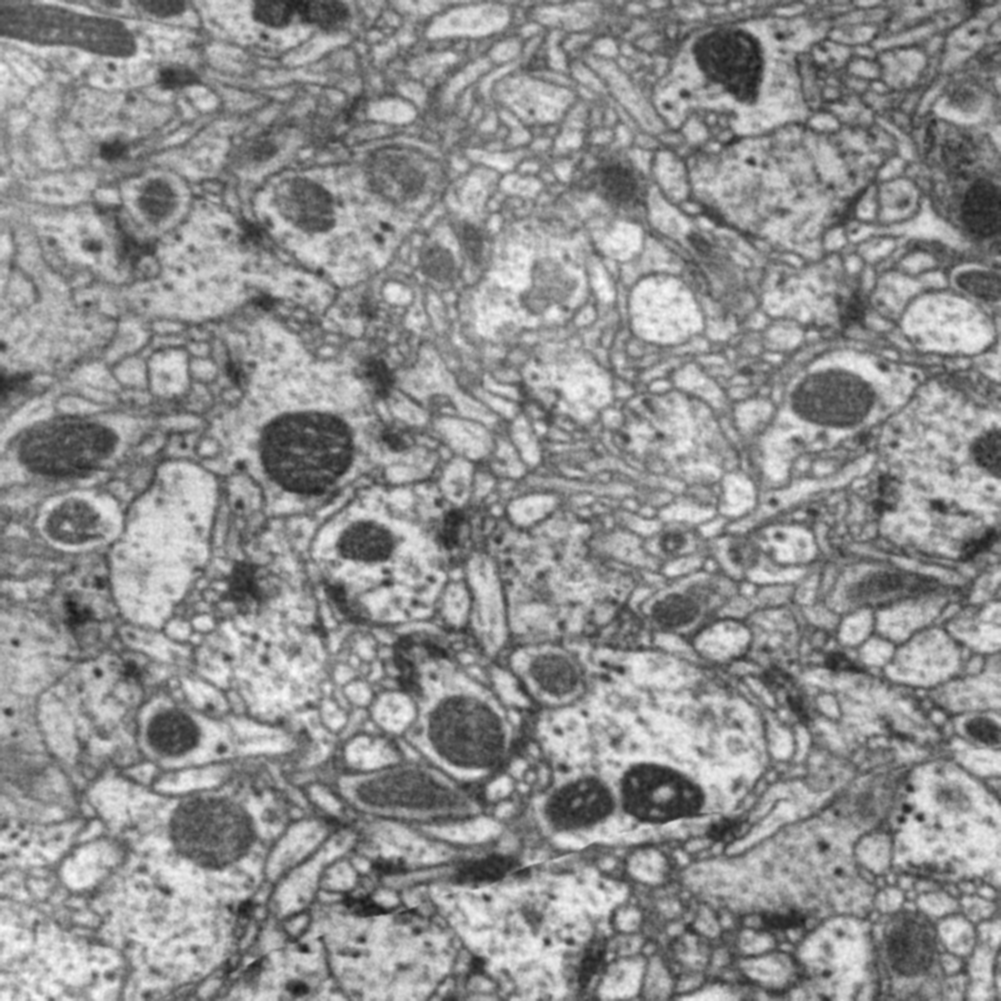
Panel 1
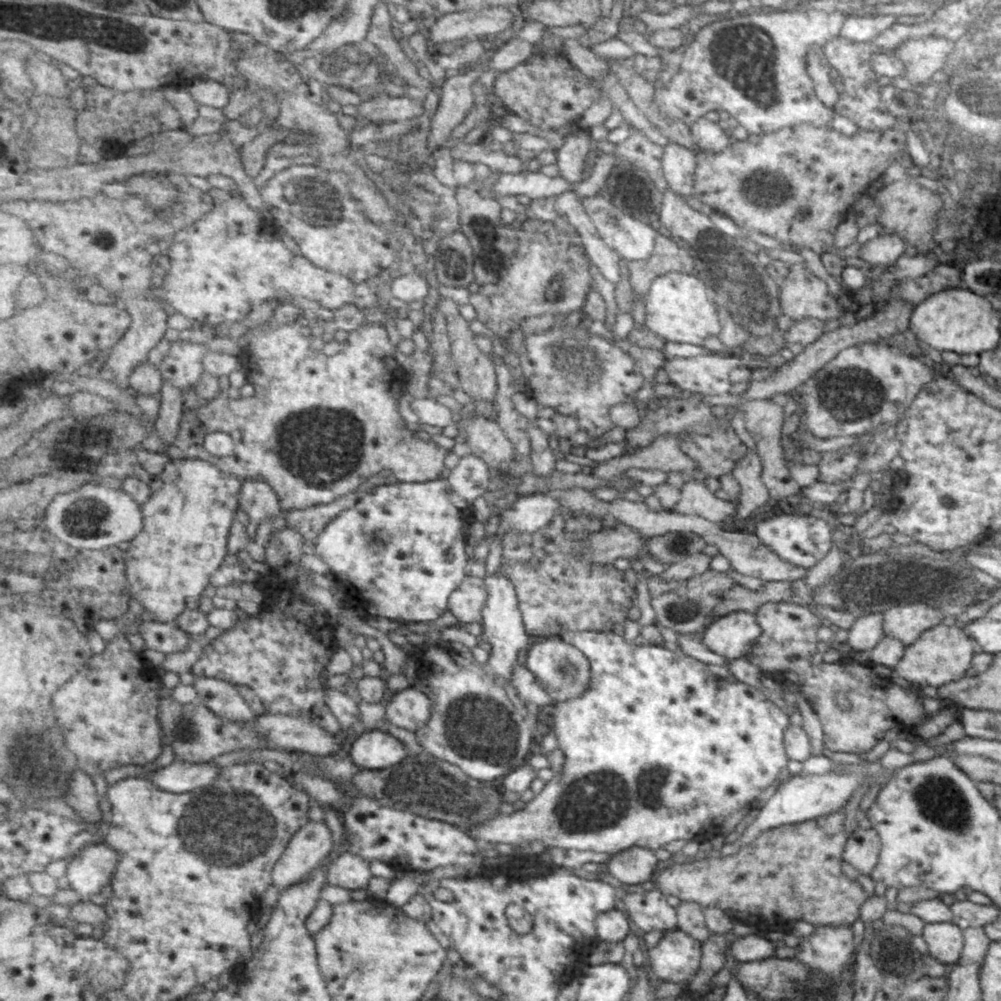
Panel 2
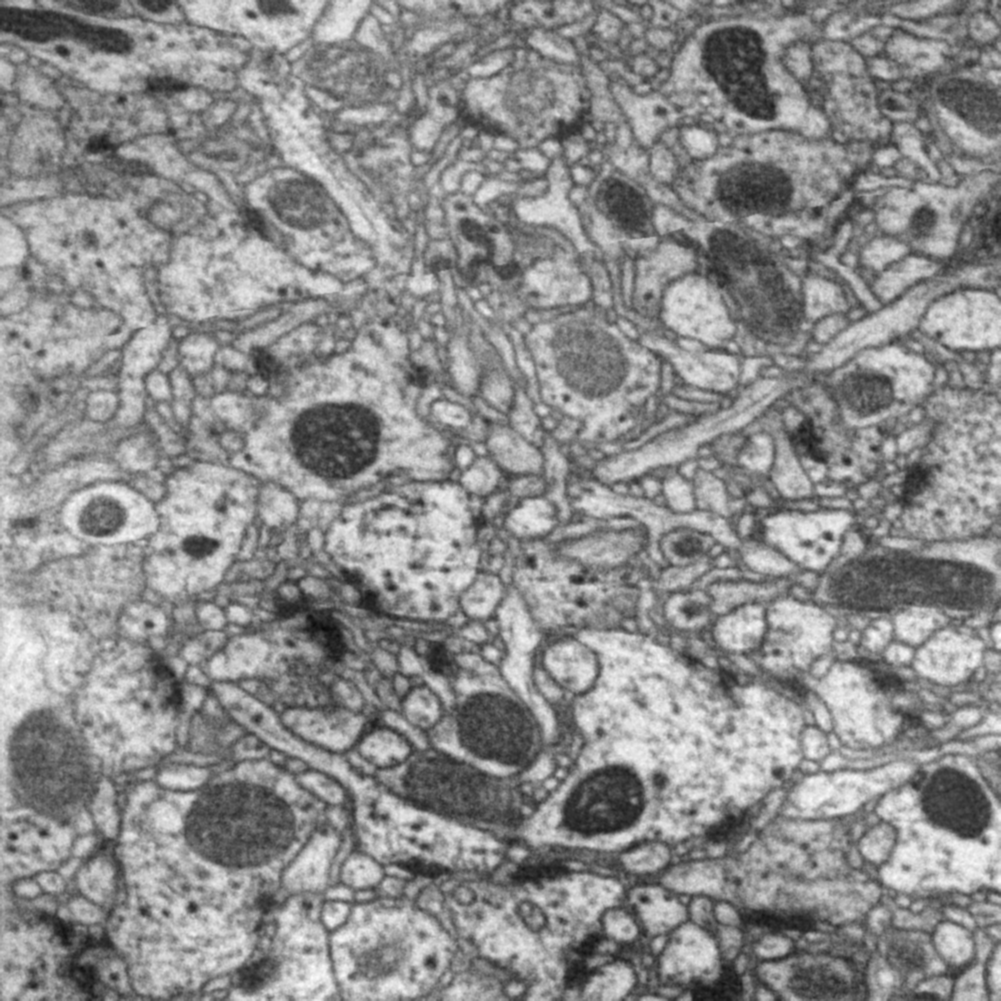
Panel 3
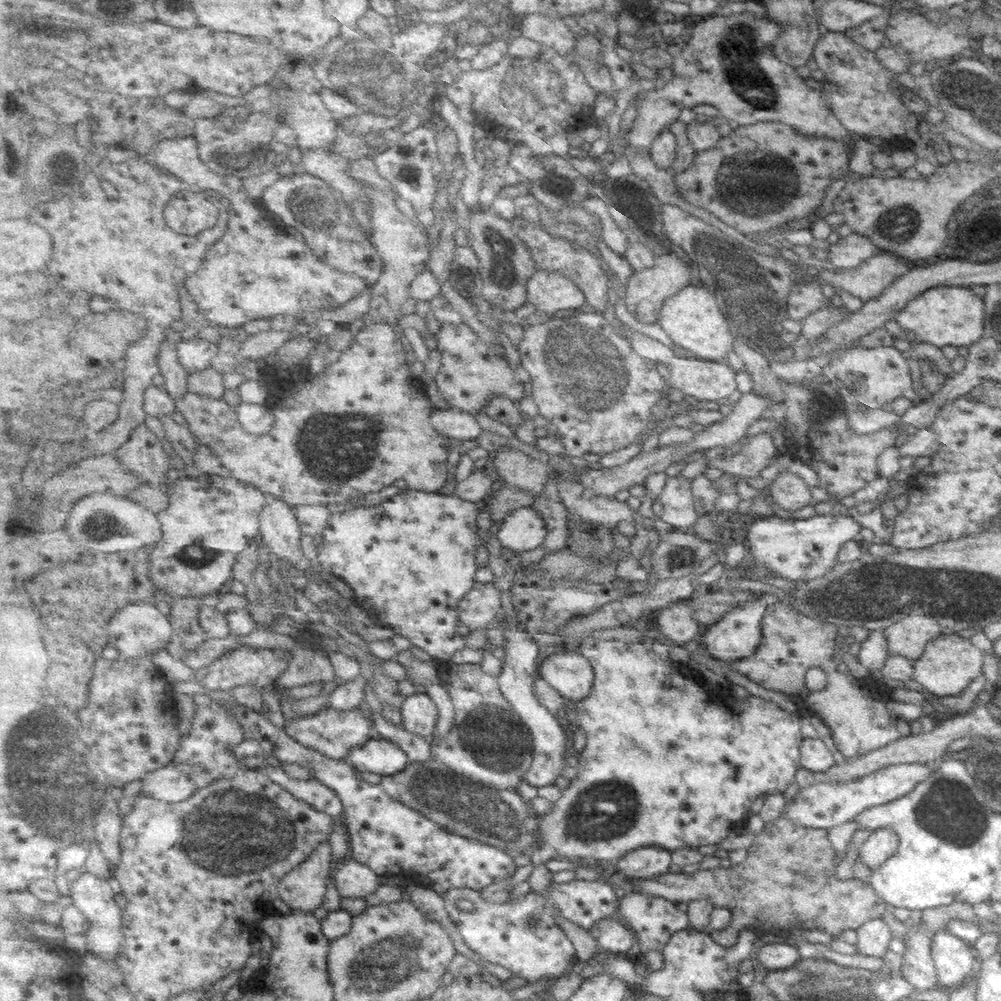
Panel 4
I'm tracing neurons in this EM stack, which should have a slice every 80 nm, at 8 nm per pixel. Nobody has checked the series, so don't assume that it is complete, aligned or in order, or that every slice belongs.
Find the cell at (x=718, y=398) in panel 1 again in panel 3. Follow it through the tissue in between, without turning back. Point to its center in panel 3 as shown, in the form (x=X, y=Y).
(x=717, y=372)

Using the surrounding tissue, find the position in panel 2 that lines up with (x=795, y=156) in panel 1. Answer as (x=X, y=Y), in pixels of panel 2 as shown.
(x=807, y=152)

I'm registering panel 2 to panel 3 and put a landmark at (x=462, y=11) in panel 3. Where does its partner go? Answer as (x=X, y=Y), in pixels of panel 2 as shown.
(x=474, y=9)

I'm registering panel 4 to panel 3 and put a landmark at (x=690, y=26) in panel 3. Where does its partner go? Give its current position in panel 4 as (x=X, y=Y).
(x=693, y=18)

